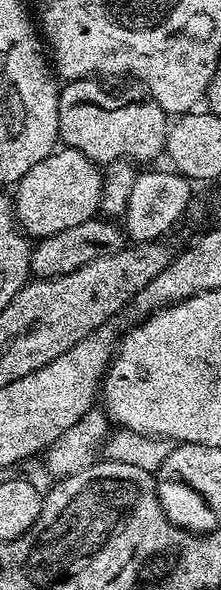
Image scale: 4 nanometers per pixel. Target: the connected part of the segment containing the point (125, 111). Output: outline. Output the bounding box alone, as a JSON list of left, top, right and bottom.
[59,78,169,164]

